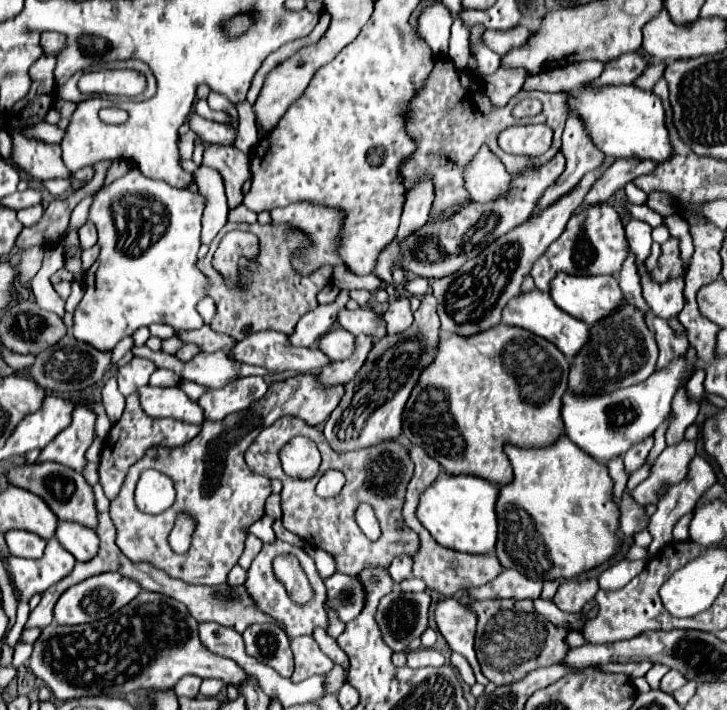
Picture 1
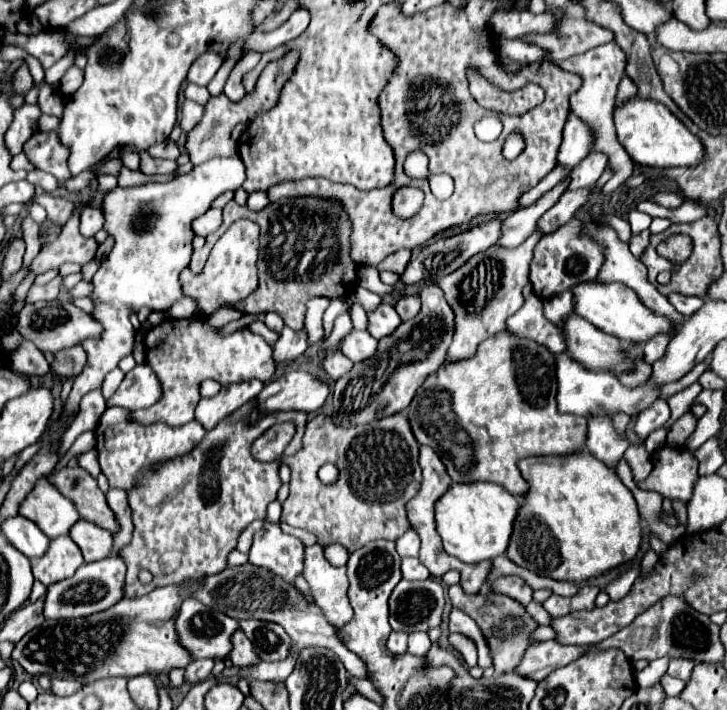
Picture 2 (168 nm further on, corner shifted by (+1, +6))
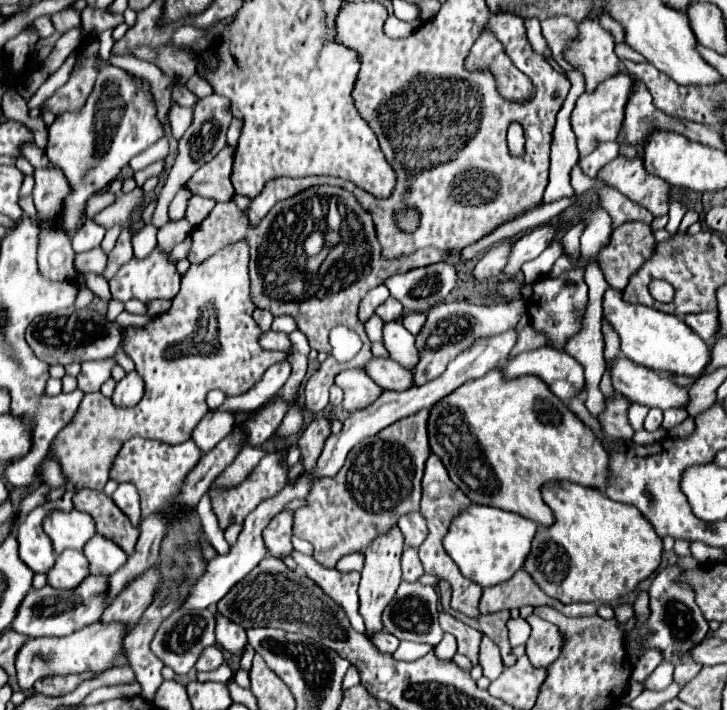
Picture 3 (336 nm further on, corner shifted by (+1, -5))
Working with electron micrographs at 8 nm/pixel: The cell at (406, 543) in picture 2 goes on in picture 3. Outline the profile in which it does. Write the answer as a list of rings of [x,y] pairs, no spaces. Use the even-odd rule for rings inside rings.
[[[418,511],[416,513],[410,513],[410,515],[404,515],[398,521],[398,529],[404,535],[404,547],[418,549],[422,545],[422,541],[426,539],[426,535],[428,535],[426,521],[422,519],[422,515]]]

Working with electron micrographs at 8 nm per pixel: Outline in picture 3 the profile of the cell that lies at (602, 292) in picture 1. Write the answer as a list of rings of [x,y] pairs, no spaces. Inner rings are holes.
[[[608,289],[604,293],[604,319],[620,337],[620,351],[630,361],[664,373],[678,373],[700,377],[710,361],[710,347],[682,323],[682,319],[650,309],[640,303],[628,303],[622,299],[622,293],[616,289]]]

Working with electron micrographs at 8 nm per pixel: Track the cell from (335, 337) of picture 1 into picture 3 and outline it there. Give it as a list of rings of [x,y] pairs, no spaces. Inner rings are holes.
[[[372,357],[372,359],[366,363],[364,371],[366,371],[366,375],[372,377],[372,381],[378,383],[382,389],[404,391],[404,389],[412,387],[410,371],[406,371],[400,363],[394,363],[392,359]]]

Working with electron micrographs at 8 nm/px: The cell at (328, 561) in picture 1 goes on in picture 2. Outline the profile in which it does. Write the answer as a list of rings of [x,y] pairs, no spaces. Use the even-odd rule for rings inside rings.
[[[330,544],[328,548],[324,548],[324,554],[326,554],[326,560],[334,566],[344,566],[350,556],[350,552],[340,544]]]

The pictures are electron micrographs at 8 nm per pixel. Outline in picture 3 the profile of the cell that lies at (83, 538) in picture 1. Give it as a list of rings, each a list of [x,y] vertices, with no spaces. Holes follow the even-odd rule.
[[[94,535],[84,545],[84,555],[90,563],[92,575],[112,575],[128,559],[128,555],[114,541],[110,541],[102,535]]]

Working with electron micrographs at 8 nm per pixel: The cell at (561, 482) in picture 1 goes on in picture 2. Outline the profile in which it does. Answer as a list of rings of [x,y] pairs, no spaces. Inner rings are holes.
[[[582,450],[568,456],[532,456],[518,466],[530,490],[510,538],[510,560],[546,578],[584,582],[638,556],[642,526],[636,500],[604,462]]]

